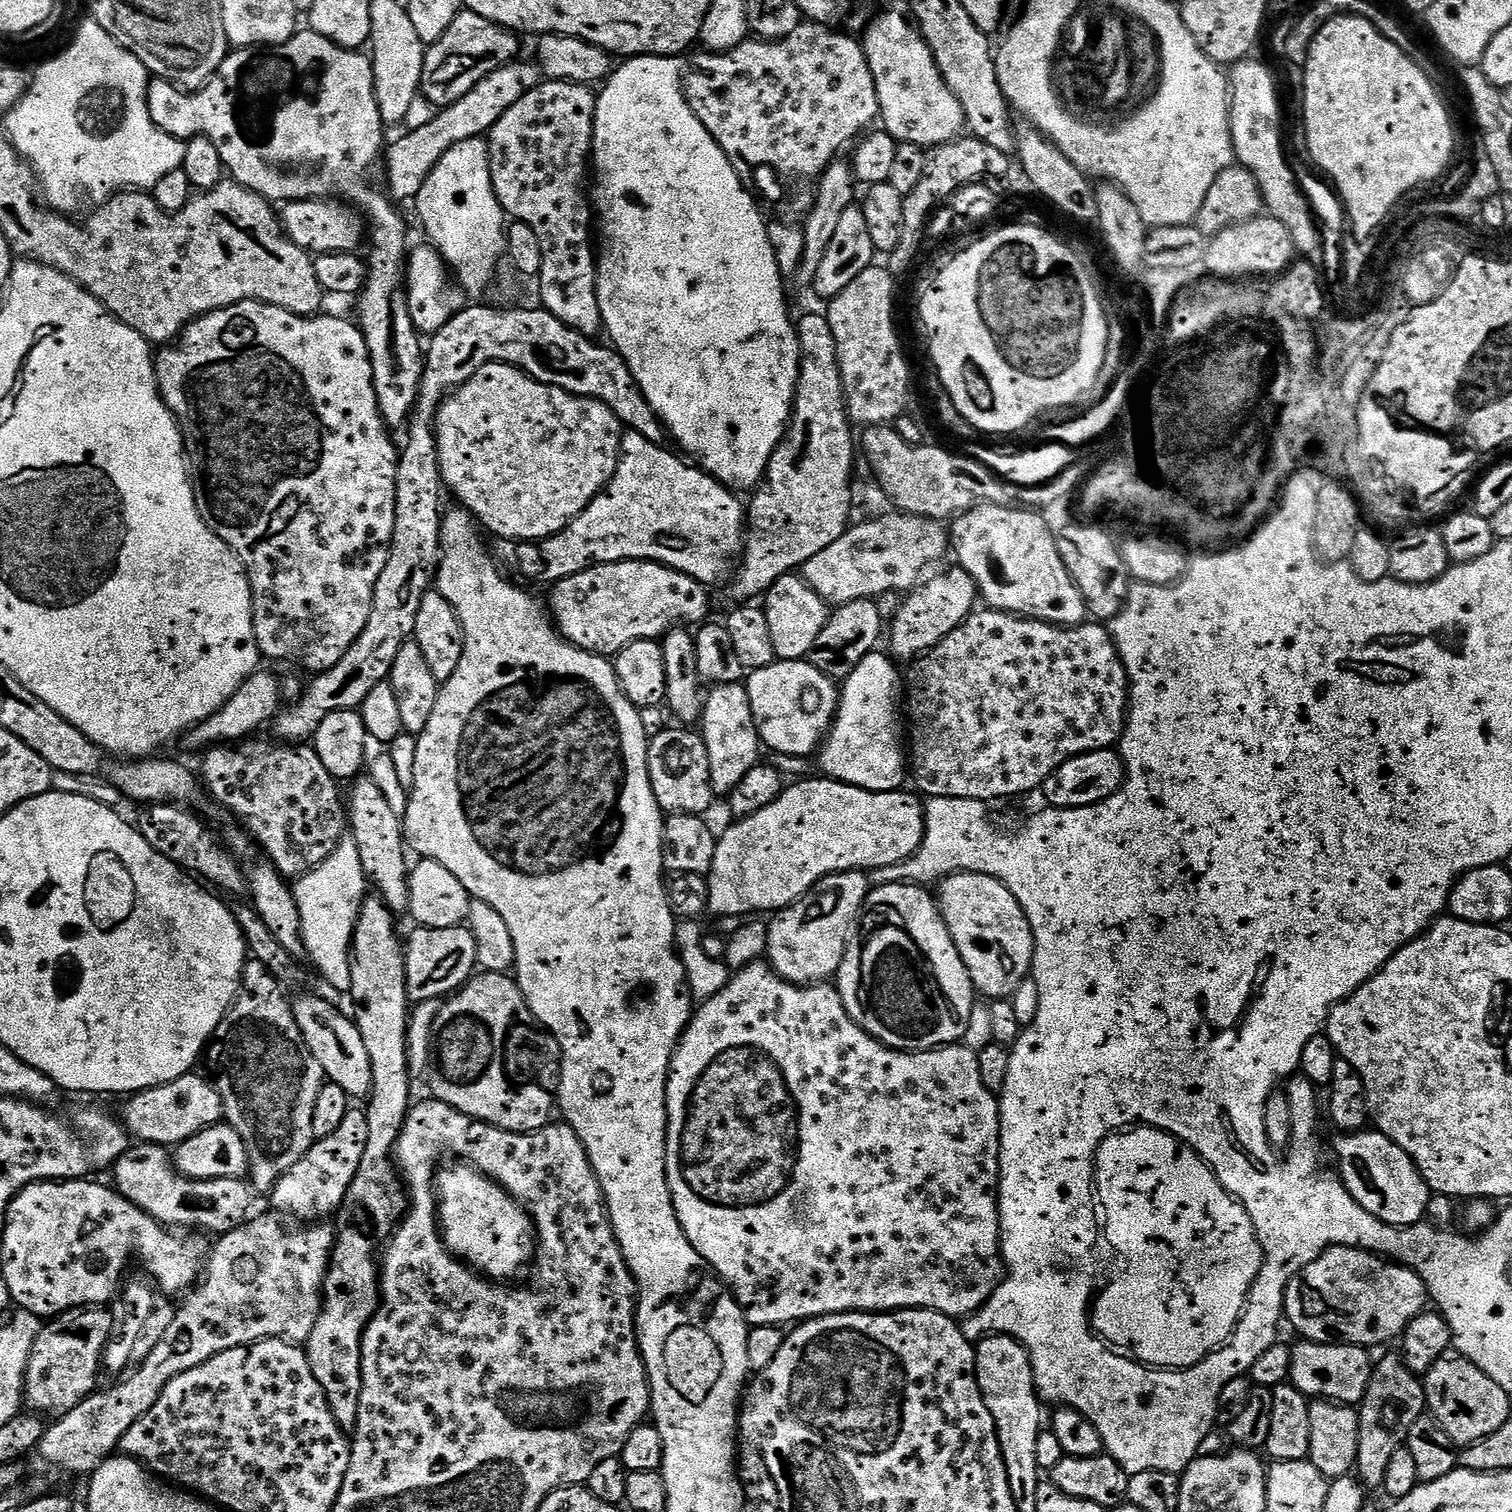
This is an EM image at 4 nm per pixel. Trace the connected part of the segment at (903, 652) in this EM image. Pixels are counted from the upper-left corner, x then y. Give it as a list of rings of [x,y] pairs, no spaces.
[[[959,566],[953,568],[932,580],[930,578],[919,588],[913,588],[911,592],[907,593],[905,600],[908,601],[901,608],[899,605],[890,624],[890,632],[892,628],[892,649],[890,652],[897,661],[908,660],[907,662],[912,662],[923,656],[943,636],[954,631],[963,620],[967,620],[977,607],[976,583],[963,568]]]

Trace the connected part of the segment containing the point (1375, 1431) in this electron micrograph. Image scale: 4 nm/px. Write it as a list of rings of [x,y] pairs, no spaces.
[[[1399,1355],[1377,1359],[1358,1411],[1360,1433],[1355,1471],[1365,1489],[1380,1490],[1384,1487],[1386,1466],[1390,1466],[1390,1458],[1394,1458],[1399,1448],[1407,1445],[1410,1426],[1414,1426],[1414,1422],[1418,1422],[1418,1418],[1425,1415],[1426,1401],[1421,1377],[1415,1376]]]

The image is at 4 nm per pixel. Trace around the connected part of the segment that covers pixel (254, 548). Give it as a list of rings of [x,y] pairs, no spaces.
[[[243,300],[229,308],[219,308],[213,312],[208,312],[205,316],[187,324],[184,331],[180,333],[178,339],[155,353],[154,363],[156,365],[156,384],[160,388],[160,396],[166,402],[166,406],[174,414],[174,418],[180,427],[180,433],[184,439],[184,454],[188,457],[188,471],[192,478],[192,489],[194,498],[198,506],[198,514],[202,514],[204,521],[210,526],[222,542],[226,542],[232,547],[232,553],[240,560],[240,565],[248,573],[248,581],[252,584],[252,621],[254,622],[254,634],[256,635],[256,645],[260,647],[261,657],[272,660],[289,660],[292,664],[301,664],[308,671],[308,674],[319,674],[329,672],[338,662],[342,662],[342,654],[354,646],[358,634],[366,630],[366,622],[370,618],[370,606],[374,602],[374,586],[378,586],[378,577],[382,575],[382,570],[386,567],[386,558],[390,554],[390,542],[394,538],[394,502],[396,501],[396,479],[398,478],[398,444],[392,441],[393,433],[385,424],[380,413],[380,403],[378,394],[374,390],[374,374],[372,373],[372,363],[370,362],[370,350],[366,346],[366,338],[363,332],[355,323],[343,320],[340,316],[299,316],[285,308],[279,308],[273,304],[263,304],[260,300]]]

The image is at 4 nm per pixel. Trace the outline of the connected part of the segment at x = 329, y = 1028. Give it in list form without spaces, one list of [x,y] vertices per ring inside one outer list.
[[[300,996],[291,1001],[292,1013],[298,1022],[298,1030],[302,1030],[302,1038],[314,1054],[314,1062],[322,1066],[325,1077],[331,1083],[342,1086],[349,1098],[367,1097],[372,1090],[372,1071],[370,1070],[370,1054],[366,1054],[366,1046],[362,1043],[362,1034],[358,1034],[358,1026],[351,1015],[339,1012],[328,1000],[320,996]]]

